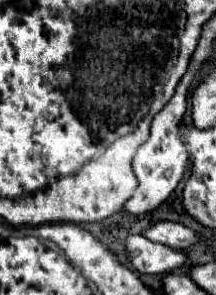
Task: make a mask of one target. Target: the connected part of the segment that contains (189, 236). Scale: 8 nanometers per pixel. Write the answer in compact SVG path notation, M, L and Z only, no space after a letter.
M158 221L156 225L144 231L144 237L148 237L154 243L168 245L172 249L188 249L198 241L198 235L194 229L172 221Z

